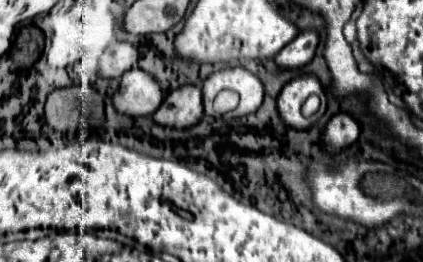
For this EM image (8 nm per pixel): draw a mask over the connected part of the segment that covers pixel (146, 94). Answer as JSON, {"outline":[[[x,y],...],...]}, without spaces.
{"outline":[[[140,68],[128,70],[122,76],[120,88],[112,96],[116,112],[128,116],[150,116],[162,104],[162,90],[158,82]]]}

